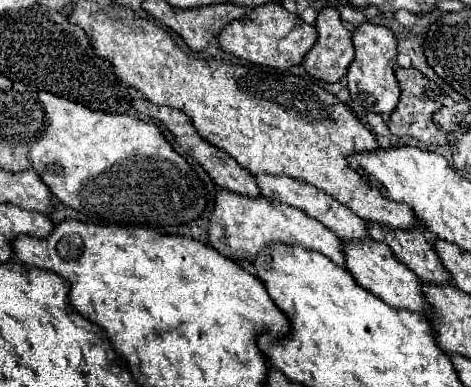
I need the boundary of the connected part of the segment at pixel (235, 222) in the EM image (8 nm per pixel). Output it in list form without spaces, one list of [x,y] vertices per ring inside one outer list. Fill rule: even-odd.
[[[220,190],[214,198],[214,210],[208,222],[208,238],[210,238],[210,244],[222,256],[232,260],[252,262],[264,250],[264,244],[286,242],[286,244],[298,244],[308,250],[322,252],[334,264],[344,266],[344,256],[340,254],[342,240],[334,232],[318,224],[318,220],[306,216],[302,210],[292,208],[288,204],[278,204],[276,200],[266,200],[264,196],[250,198],[236,192]]]

